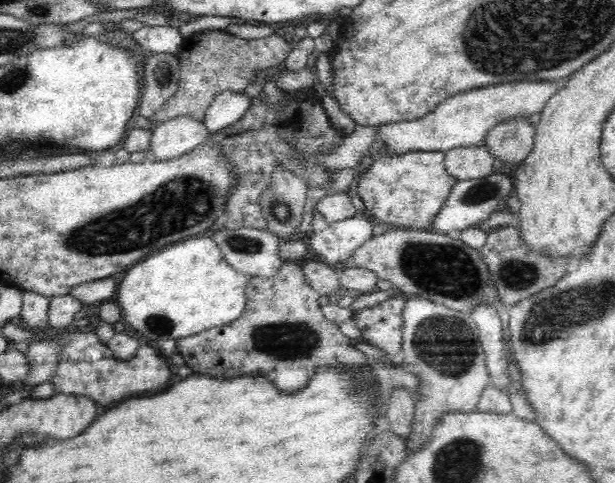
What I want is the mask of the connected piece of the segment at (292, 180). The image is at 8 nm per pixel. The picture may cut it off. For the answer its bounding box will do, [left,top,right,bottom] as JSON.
[260,165,307,240]

